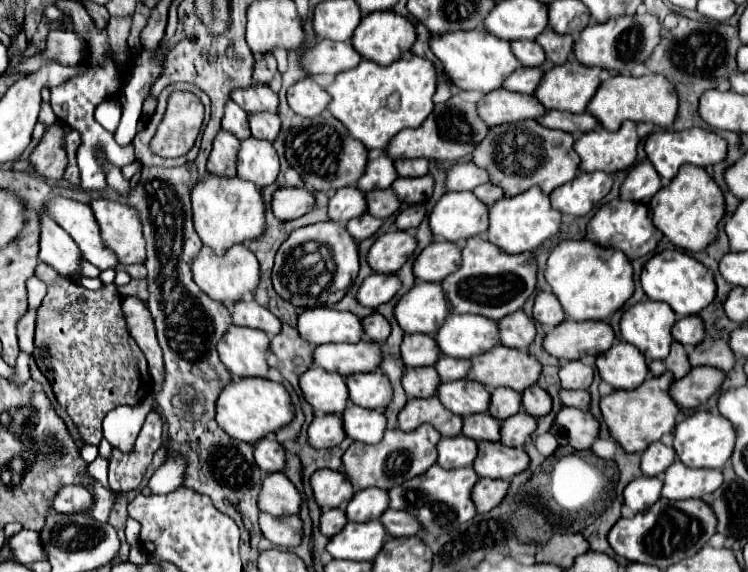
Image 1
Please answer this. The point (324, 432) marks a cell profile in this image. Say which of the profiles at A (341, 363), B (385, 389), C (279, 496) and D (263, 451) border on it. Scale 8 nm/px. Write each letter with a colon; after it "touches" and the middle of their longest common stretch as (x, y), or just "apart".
A: apart
B: apart
C: apart
D: apart

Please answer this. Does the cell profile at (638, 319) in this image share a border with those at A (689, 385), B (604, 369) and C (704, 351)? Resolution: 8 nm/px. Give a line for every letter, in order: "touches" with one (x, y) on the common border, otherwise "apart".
A: apart
B: touches (636, 349)
C: apart

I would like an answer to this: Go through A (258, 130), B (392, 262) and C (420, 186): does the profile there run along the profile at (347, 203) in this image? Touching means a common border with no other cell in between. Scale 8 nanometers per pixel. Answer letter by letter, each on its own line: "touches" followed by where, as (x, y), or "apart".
A: apart
B: apart
C: apart

